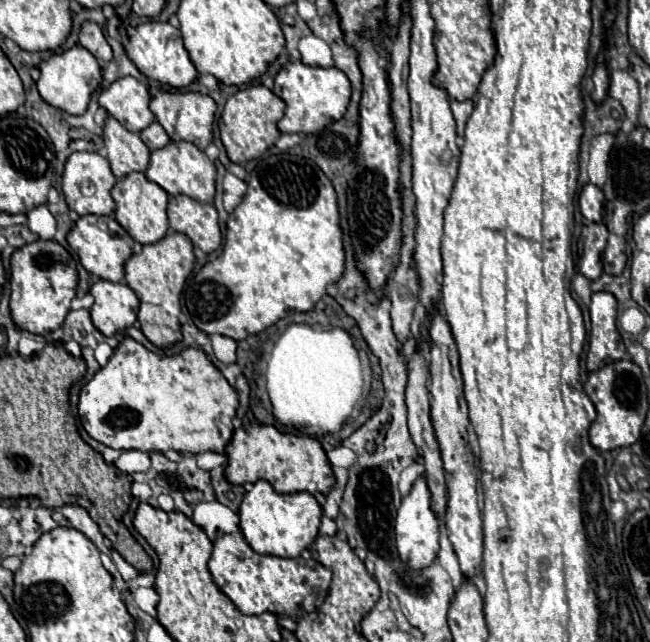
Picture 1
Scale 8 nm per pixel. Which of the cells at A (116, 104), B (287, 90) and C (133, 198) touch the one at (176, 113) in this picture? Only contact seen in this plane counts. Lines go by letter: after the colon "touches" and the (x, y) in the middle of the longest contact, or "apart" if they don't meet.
A: touches (149, 108)
B: apart
C: apart

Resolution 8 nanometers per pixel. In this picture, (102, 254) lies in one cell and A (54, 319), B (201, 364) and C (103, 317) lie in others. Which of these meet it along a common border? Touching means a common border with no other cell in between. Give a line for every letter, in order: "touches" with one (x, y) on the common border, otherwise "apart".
A: touches (73, 253)
B: apart
C: touches (108, 280)

